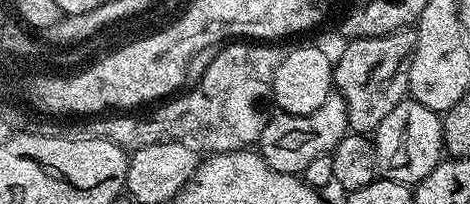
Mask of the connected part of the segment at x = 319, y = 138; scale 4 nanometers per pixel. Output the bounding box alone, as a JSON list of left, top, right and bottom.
[260,92,350,175]

